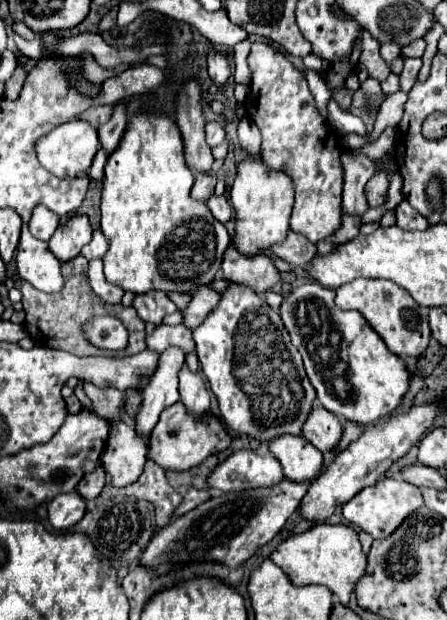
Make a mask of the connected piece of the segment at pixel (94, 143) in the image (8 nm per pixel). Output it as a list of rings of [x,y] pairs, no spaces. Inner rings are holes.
[[[69,121],[69,123],[55,127],[51,133],[39,137],[35,143],[35,151],[37,151],[39,163],[49,173],[53,173],[59,179],[75,179],[75,177],[89,173],[91,161],[93,161],[95,153],[99,151],[97,131],[87,121]]]

